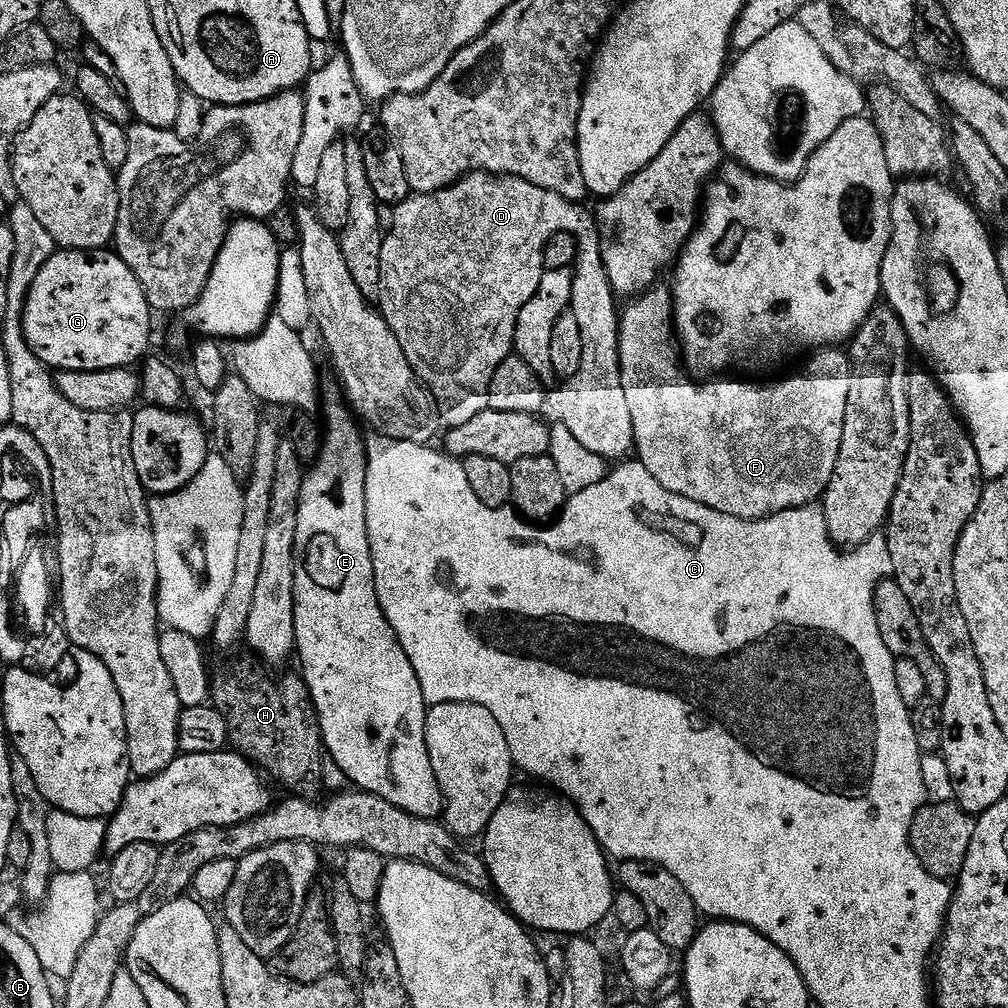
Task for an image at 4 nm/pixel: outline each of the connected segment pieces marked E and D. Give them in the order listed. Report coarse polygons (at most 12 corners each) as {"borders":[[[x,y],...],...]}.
{"borders":[[[327,393],[294,558],[299,671],[361,792],[444,795],[366,530],[365,433]],[[476,172],[394,206],[378,311],[445,429],[488,409],[542,282],[578,242],[582,363],[560,415],[633,451],[597,217]]]}

